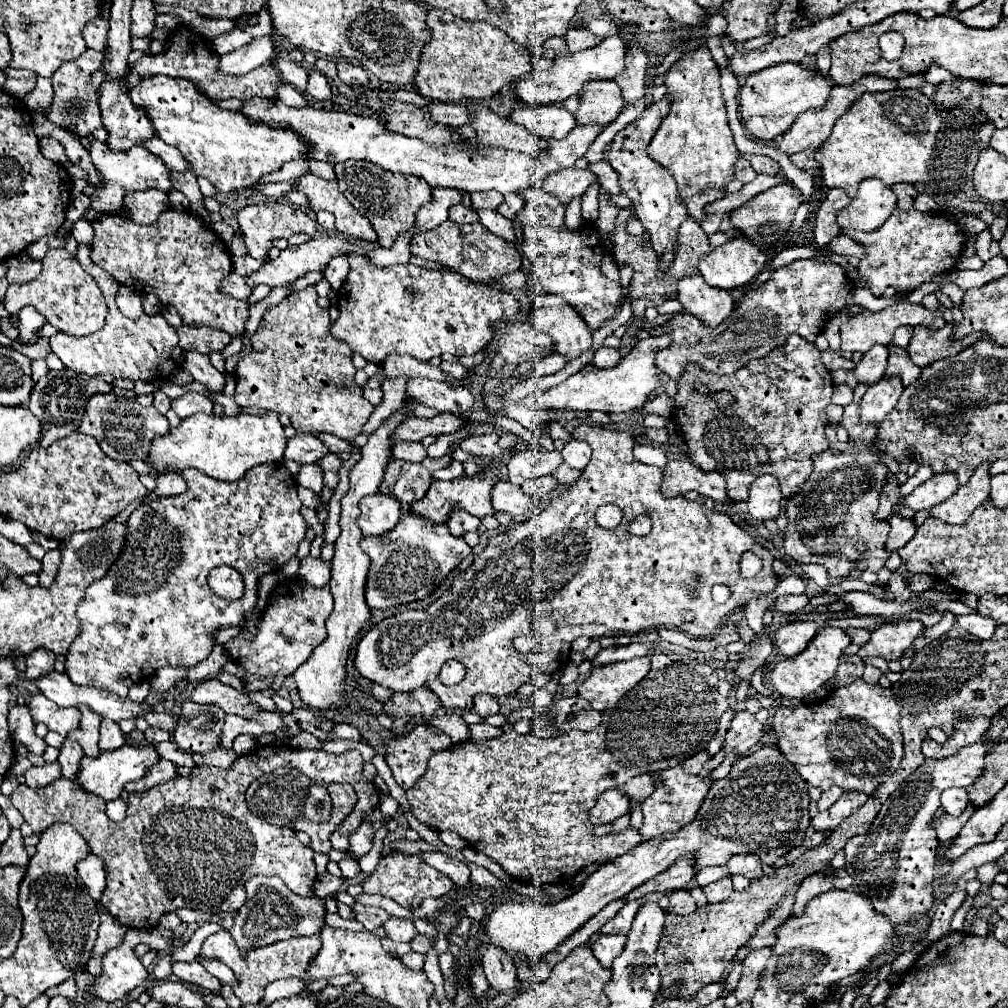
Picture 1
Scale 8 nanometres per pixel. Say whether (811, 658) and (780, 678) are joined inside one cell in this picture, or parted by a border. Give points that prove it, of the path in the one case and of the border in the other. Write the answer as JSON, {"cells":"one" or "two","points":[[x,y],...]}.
{"cells":"one","points":[[795,667]]}

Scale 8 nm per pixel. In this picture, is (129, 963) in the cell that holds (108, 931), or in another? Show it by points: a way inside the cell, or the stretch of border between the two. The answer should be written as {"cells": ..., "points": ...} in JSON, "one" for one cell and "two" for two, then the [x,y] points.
{"cells":"two","points":[[96,977],[98,977],[98,975],[102,973],[103,956],[109,950],[112,950],[113,948],[120,946],[123,943],[124,936],[126,936]]}

